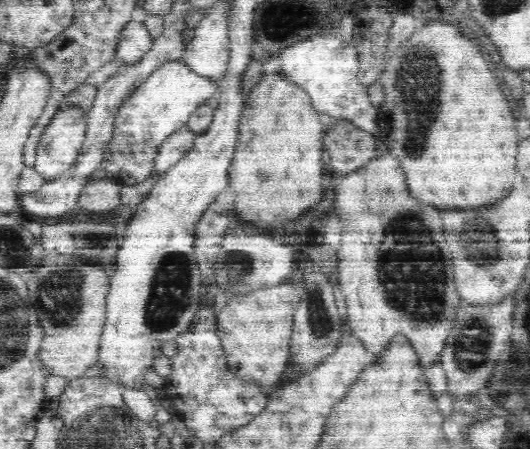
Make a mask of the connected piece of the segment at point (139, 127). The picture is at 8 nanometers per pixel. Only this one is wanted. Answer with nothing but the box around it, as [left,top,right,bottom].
[103,61,216,185]

